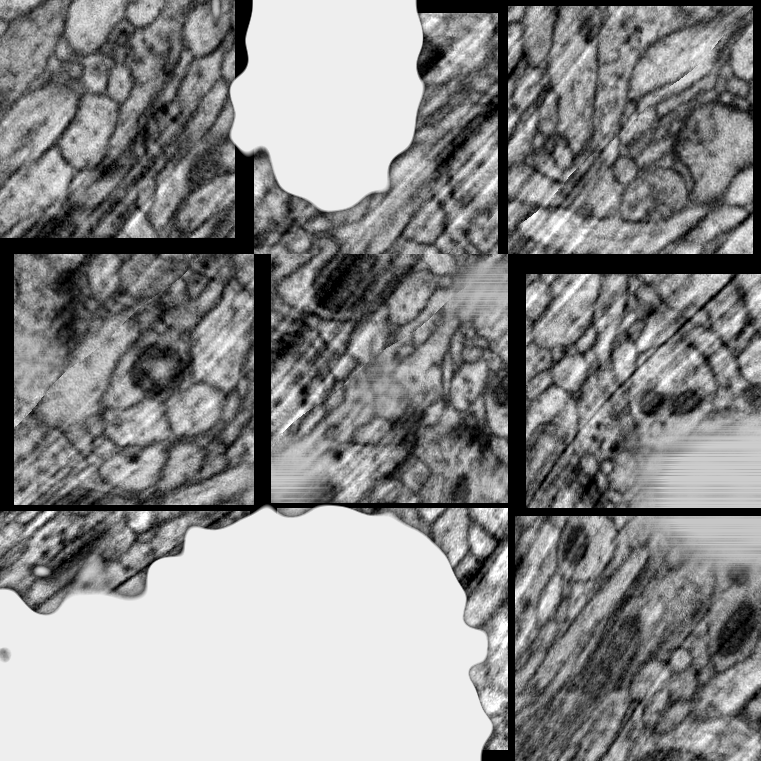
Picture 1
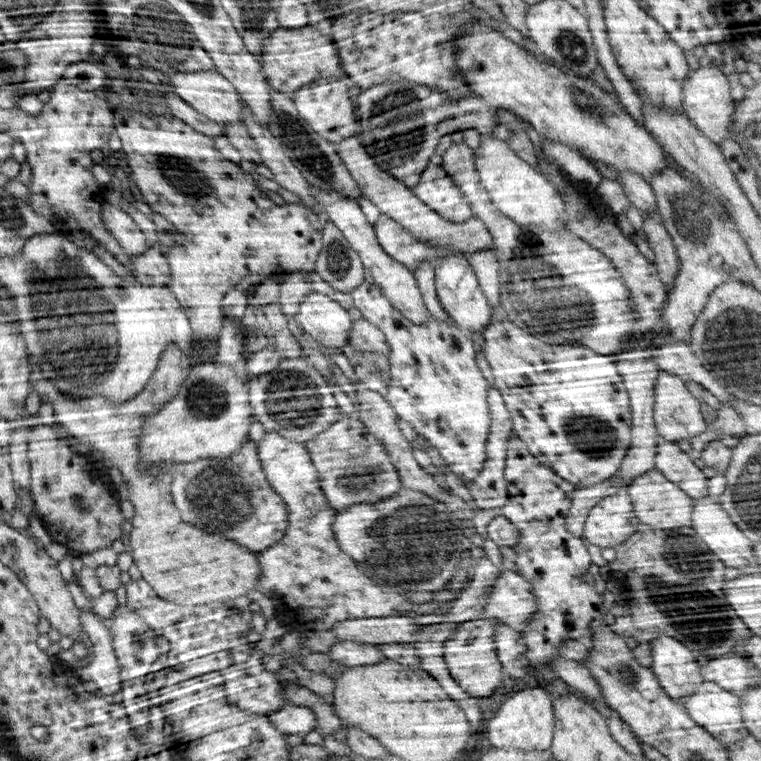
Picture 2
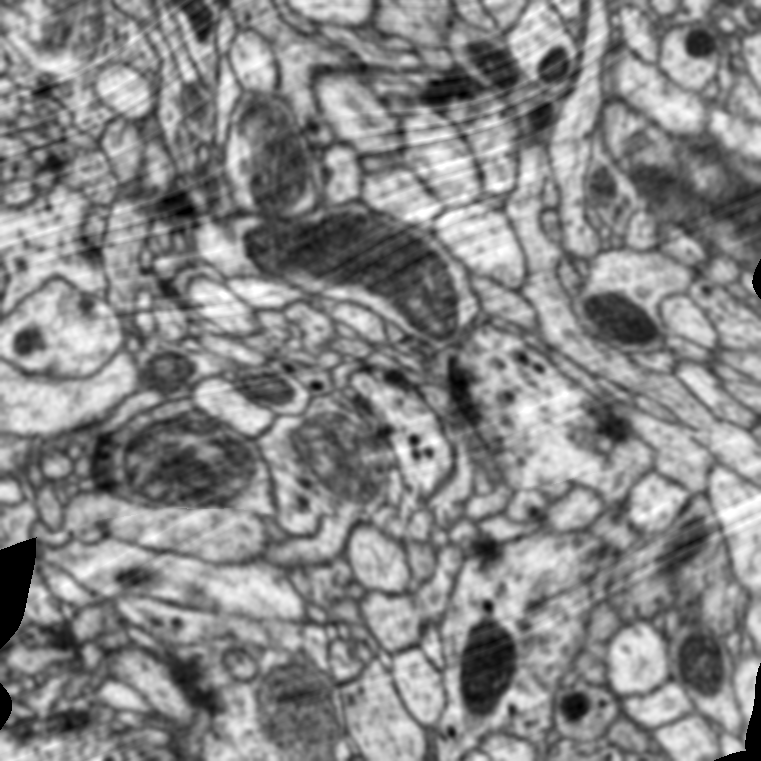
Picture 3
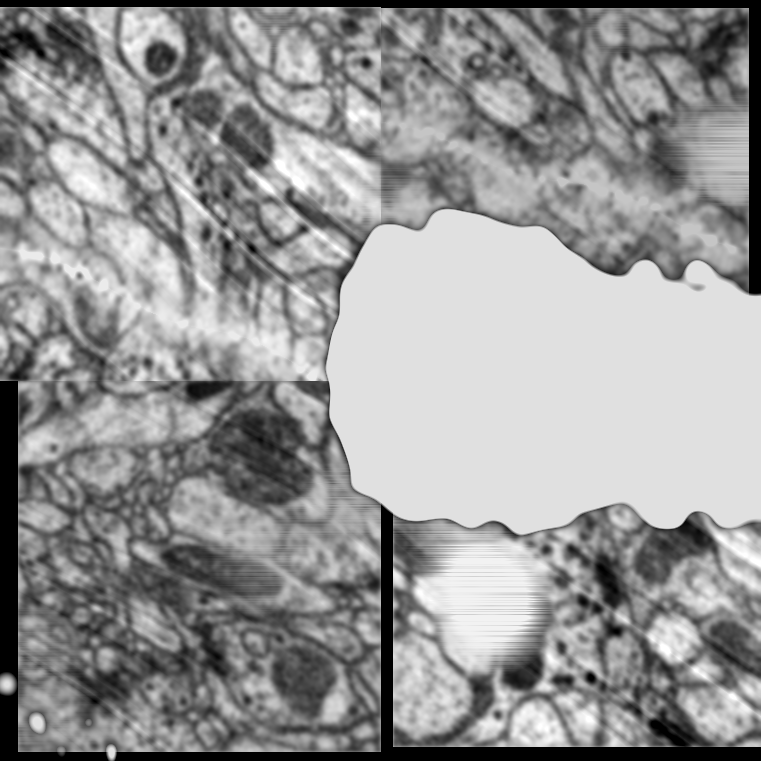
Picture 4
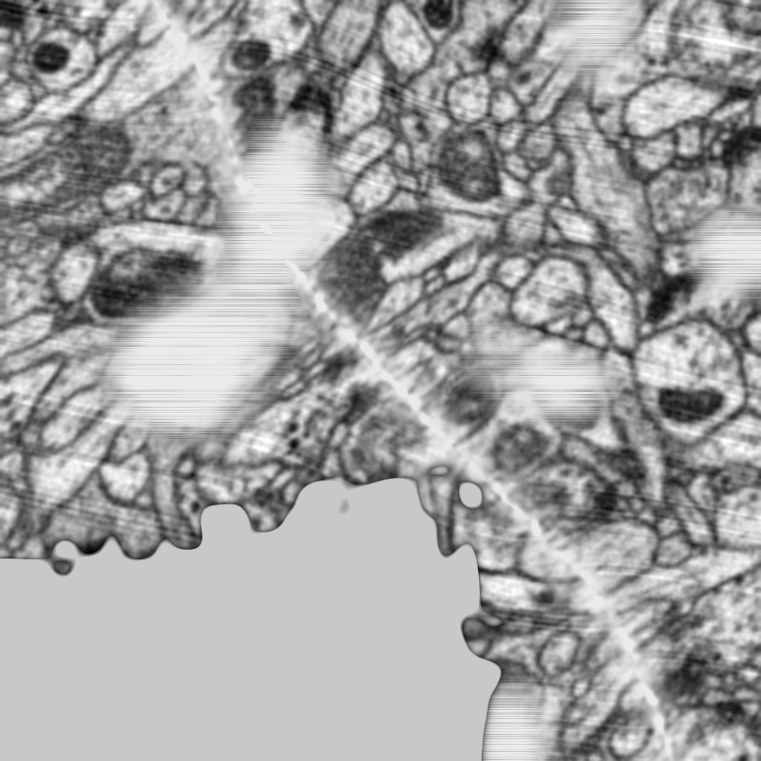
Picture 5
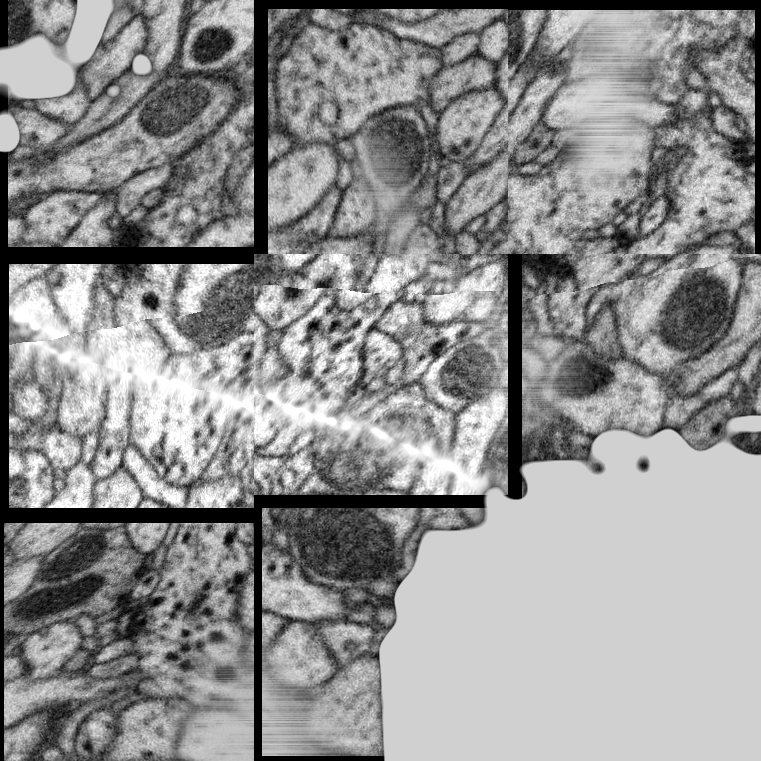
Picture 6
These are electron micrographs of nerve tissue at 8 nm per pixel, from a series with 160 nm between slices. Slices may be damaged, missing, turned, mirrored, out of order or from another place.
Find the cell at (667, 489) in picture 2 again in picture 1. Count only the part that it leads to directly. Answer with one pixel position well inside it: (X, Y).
(426, 225)

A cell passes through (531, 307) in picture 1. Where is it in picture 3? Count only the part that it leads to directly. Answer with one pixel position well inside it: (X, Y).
(257, 294)

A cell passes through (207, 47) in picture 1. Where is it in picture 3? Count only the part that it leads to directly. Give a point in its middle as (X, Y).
(251, 57)

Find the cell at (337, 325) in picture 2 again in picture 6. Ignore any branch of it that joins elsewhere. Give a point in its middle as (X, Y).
(445, 302)

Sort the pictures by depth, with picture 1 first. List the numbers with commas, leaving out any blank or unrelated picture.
1, 5, 3, 4, 6, 2

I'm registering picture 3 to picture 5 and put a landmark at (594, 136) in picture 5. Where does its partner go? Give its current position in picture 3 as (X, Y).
(152, 112)

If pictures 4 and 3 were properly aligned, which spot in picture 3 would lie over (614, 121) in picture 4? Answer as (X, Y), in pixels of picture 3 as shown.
(241, 109)

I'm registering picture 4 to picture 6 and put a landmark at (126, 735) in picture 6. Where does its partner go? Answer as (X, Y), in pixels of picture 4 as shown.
(618, 742)

